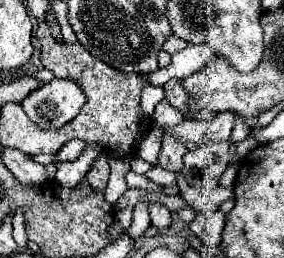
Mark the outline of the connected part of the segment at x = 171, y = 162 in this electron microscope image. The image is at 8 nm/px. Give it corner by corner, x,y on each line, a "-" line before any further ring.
165,132
163,134
163,148
159,154
159,166
171,172
179,172
183,168
183,156
187,154
187,142
183,142
181,138

